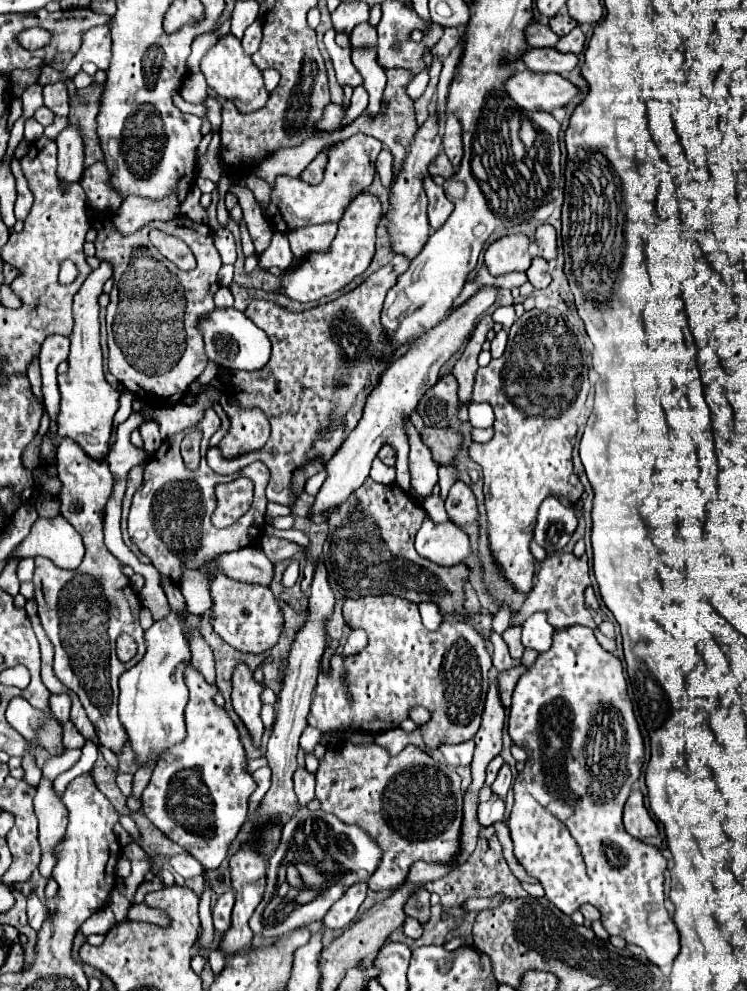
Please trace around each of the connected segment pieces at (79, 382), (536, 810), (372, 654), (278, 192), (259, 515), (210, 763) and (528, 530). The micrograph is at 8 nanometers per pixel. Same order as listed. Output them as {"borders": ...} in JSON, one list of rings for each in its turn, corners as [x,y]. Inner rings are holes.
{"borders":[[[[99,261],[99,267],[87,275],[85,283],[77,291],[73,299],[75,327],[69,337],[71,339],[69,371],[65,379],[59,379],[61,413],[57,419],[57,443],[55,445],[59,445],[61,437],[71,437],[93,459],[107,457],[113,415],[119,407],[119,393],[105,381],[105,373],[101,365],[101,345],[99,345],[99,301],[97,299],[103,293],[105,281],[111,275],[113,275],[113,265],[107,261]]],[[[575,625],[571,629],[557,631],[555,637],[553,637],[551,649],[541,653],[537,663],[533,667],[529,667],[529,671],[519,679],[519,683],[517,683],[517,687],[513,691],[513,703],[511,703],[511,711],[509,711],[509,735],[511,735],[515,745],[519,745],[519,747],[523,747],[527,751],[525,769],[523,769],[523,773],[519,773],[519,777],[517,777],[515,785],[513,785],[514,805],[509,817],[507,817],[507,827],[511,831],[511,839],[513,839],[513,845],[515,845],[517,861],[527,869],[529,875],[535,875],[537,879],[541,879],[539,883],[543,885],[547,899],[557,909],[561,909],[565,915],[573,915],[583,903],[595,905],[601,911],[601,919],[603,919],[601,923],[603,923],[603,927],[605,927],[605,931],[609,935],[617,935],[617,937],[623,937],[627,943],[639,945],[645,951],[645,955],[647,955],[647,959],[651,963],[655,963],[661,969],[669,969],[673,959],[679,953],[679,933],[677,933],[677,927],[675,927],[673,919],[669,917],[669,913],[667,913],[667,909],[663,905],[663,901],[665,901],[665,895],[663,895],[663,871],[667,869],[667,859],[663,857],[663,853],[657,847],[651,847],[651,845],[647,845],[647,843],[643,843],[643,841],[639,841],[635,837],[629,837],[629,833],[625,831],[625,827],[621,823],[623,805],[625,805],[625,801],[627,801],[627,797],[631,793],[631,785],[641,775],[641,767],[643,767],[643,761],[645,761],[643,735],[639,731],[639,723],[635,721],[633,705],[631,705],[631,699],[629,699],[629,693],[627,693],[627,681],[625,681],[625,675],[623,675],[623,665],[621,665],[621,661],[615,655],[607,653],[597,643],[597,639],[595,639],[595,635],[593,635],[593,631],[589,627]]],[[[391,595],[361,597],[357,601],[347,599],[343,605],[343,617],[351,629],[363,629],[369,637],[369,643],[357,655],[343,657],[341,653],[337,653],[331,659],[331,673],[319,675],[311,713],[307,717],[311,727],[323,733],[345,733],[347,729],[353,729],[377,735],[399,727],[401,721],[409,719],[409,711],[421,705],[431,713],[431,719],[419,727],[427,749],[439,749],[439,745],[443,743],[457,745],[475,737],[489,689],[491,655],[485,647],[483,637],[475,631],[473,625],[445,619],[439,631],[429,631],[423,627],[415,603]]],[[[357,133],[335,147],[329,149],[329,161],[325,167],[325,177],[319,185],[307,185],[299,179],[277,177],[271,195],[271,219],[263,211],[265,219],[274,232],[286,233],[297,227],[315,223],[339,223],[347,205],[363,191],[369,189],[376,174],[375,162],[383,145],[365,133]]],[[[213,409],[205,411],[205,417],[199,421],[195,429],[201,431],[201,465],[197,471],[189,471],[181,457],[181,441],[187,435],[185,431],[165,439],[157,453],[151,457],[151,461],[145,467],[143,485],[133,495],[131,513],[129,513],[129,535],[133,545],[139,547],[143,555],[151,559],[151,563],[157,567],[159,573],[171,577],[175,583],[179,583],[179,569],[187,565],[189,569],[195,569],[195,565],[203,565],[203,561],[209,561],[217,553],[223,551],[237,551],[241,547],[251,545],[265,527],[265,487],[269,481],[267,465],[261,461],[255,461],[233,475],[219,475],[207,465],[207,447],[211,435],[219,429],[221,419]],[[237,477],[247,477],[255,483],[255,497],[251,503],[251,509],[233,525],[225,529],[215,529],[209,521],[211,513],[217,507],[215,499],[215,483],[227,483]]],[[[191,665],[185,673],[185,685],[191,693],[185,709],[187,739],[159,761],[141,801],[147,819],[209,871],[227,857],[231,841],[247,819],[249,797],[257,785],[247,773],[247,755],[235,723],[213,701],[217,687],[209,685]]],[[[525,311],[509,329],[507,349],[499,359],[493,359],[487,367],[477,369],[475,387],[471,399],[477,403],[489,403],[495,413],[495,435],[489,443],[471,443],[469,457],[483,467],[485,475],[485,507],[489,519],[489,543],[495,561],[499,563],[503,575],[523,593],[533,587],[535,557],[531,555],[529,543],[533,539],[535,517],[539,505],[545,497],[557,495],[571,503],[579,501],[583,495],[583,485],[573,471],[571,451],[573,439],[577,435],[577,419],[583,411],[583,403],[589,393],[587,377],[587,355],[585,339],[579,331],[565,325],[559,311]]]]}

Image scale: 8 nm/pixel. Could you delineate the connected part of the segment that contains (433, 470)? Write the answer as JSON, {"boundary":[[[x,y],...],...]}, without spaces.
{"boundary":[[[410,419],[405,420],[411,453],[409,453],[409,469],[411,469],[411,487],[419,497],[431,495],[433,485],[437,483],[437,467],[431,461],[431,451],[419,441],[419,433]]]}

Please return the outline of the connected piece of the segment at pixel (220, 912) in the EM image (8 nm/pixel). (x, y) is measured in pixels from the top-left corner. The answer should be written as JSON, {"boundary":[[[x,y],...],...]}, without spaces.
{"boundary":[[[227,891],[227,893],[223,893],[223,895],[217,899],[217,903],[215,903],[215,907],[213,907],[213,925],[215,925],[215,929],[217,929],[219,933],[223,933],[225,929],[229,929],[229,925],[231,925],[233,901],[235,901],[233,893]]]}

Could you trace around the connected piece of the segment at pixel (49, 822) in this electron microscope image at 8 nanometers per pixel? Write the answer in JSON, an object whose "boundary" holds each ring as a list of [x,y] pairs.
{"boundary":[[[41,779],[35,795],[35,813],[39,819],[39,845],[41,845],[41,863],[39,873],[43,877],[51,877],[51,871],[57,863],[55,847],[65,837],[67,827],[67,809],[63,807],[61,799],[55,797],[53,785],[47,779]]]}

